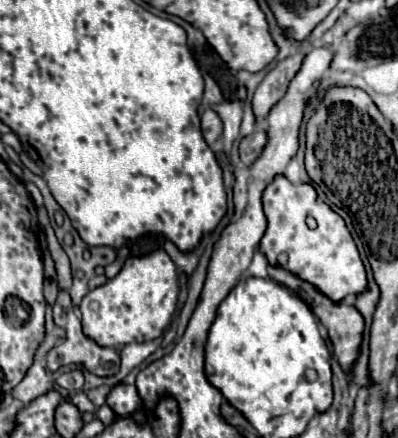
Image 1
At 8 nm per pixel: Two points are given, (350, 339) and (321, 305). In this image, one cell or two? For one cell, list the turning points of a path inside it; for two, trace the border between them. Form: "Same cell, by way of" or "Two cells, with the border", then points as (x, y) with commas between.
Same cell, by way of (345, 315)

